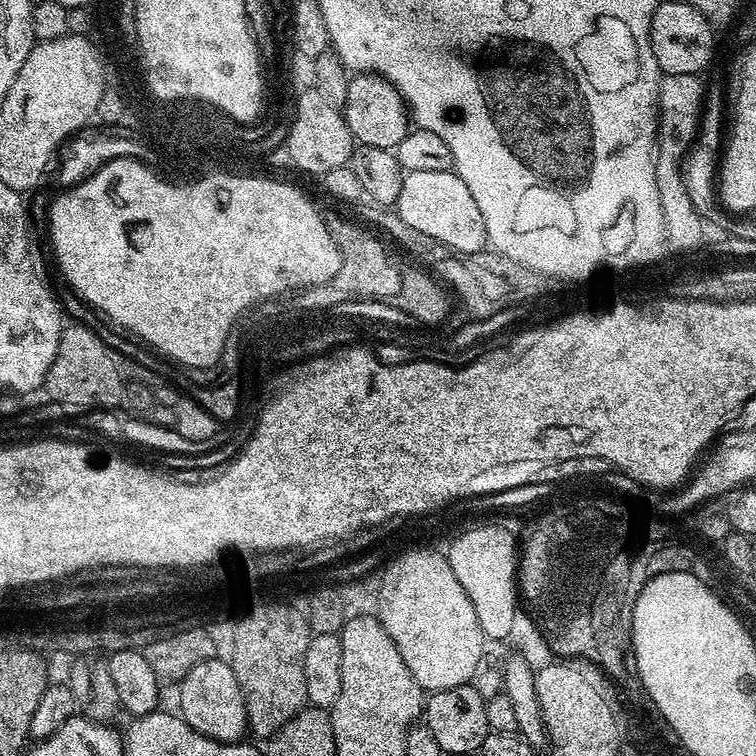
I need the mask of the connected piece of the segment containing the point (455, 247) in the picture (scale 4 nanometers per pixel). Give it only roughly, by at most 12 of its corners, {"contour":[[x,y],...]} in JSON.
{"contour":[[455,171],[407,173],[394,208],[457,254],[486,222]]}

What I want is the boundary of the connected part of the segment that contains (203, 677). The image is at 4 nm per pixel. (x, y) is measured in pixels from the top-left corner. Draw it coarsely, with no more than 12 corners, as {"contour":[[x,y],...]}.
{"contour":[[213,658],[180,681],[194,731],[236,742],[248,711],[231,663]]}

